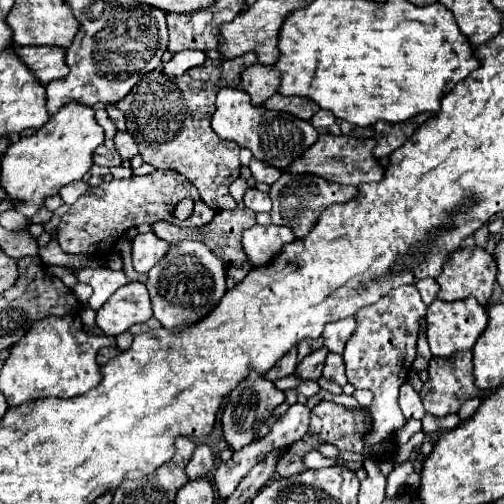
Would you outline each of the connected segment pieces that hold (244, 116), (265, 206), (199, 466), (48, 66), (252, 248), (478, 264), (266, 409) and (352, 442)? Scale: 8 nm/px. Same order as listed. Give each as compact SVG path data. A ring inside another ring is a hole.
M224 87L218 91L216 113L212 115L212 129L220 139L234 141L240 147L250 149L258 161L264 161L278 169L286 169L318 137L316 129L308 121L300 121L290 113L280 115L268 109L264 111L262 107L254 107L250 103L250 97L242 89L232 89L232 87Z
M248 189L244 193L244 205L256 213L262 213L262 211L270 213L270 209L272 209L272 201L270 201L268 193L262 193L258 189Z
M200 445L200 447L196 449L196 453L192 455L192 461L190 461L188 467L186 467L186 477L188 477L188 481L206 477L206 475L214 469L214 465L216 465L216 459L214 459L212 449L206 447L206 445Z
M16 47L16 53L42 85L62 79L70 71L64 61L66 49L62 47Z
M254 225L242 233L242 249L254 267L266 265L282 245L294 241L292 229L284 225Z
M482 247L458 249L444 261L442 273L436 277L440 285L438 297L444 301L458 301L476 297L480 305L486 305L496 281L496 263L492 255Z
M250 373L246 381L240 383L240 389L234 389L228 395L224 413L222 413L222 429L224 429L224 439L230 445L232 451L240 451L242 447L250 445L252 441L260 439L260 427L262 423L272 415L274 407L284 403L284 393L274 389L272 381L266 381L258 373Z
M322 401L320 405L316 405L312 409L312 423L310 423L310 431L292 445L292 453L288 453L288 457L284 457L284 461L280 461L280 465L276 467L276 473L280 477L292 477L296 473L302 473L306 471L308 467L304 465L304 455L312 449L316 449L318 445L322 443L332 443L336 445L338 449L342 451L360 451L364 449L364 443L362 443L362 435L368 431L368 425L364 423L364 419L358 419L354 411L342 407L342 405L336 405L336 403L326 403Z

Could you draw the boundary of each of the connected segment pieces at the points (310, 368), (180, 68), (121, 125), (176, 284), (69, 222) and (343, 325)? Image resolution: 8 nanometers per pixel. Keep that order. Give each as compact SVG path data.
M318 349L312 355L308 355L304 361L298 363L296 377L300 381L318 381L322 377L322 363L326 355L328 355L326 349Z
M182 51L182 53L176 53L166 65L164 65L164 73L166 75L180 75L196 65L202 65L206 59L204 51Z
M108 105L106 107L106 113L108 113L108 117L114 121L114 125L120 129L120 131L124 131L126 129L126 121L124 121L124 113L116 107L116 105Z
M180 241L172 245L168 255L150 269L144 283L152 299L154 317L162 323L162 327L172 329L196 323L214 309L228 289L224 267L224 261L220 261L220 257L216 257L202 241Z
M156 169L144 177L102 181L98 187L88 189L62 217L62 221L58 225L58 243L60 243L62 251L70 253L70 255L108 253L108 251L112 251L112 245L116 243L116 239L120 239L132 227L138 227L142 223L156 223L156 221L178 223L172 217L172 211L182 197L192 197L196 203L192 217L184 225L204 227L216 215L208 205L204 205L204 201L200 201L196 187L192 187L190 181L186 181L176 171Z
M348 317L348 319L340 319L340 321L334 321L334 323L328 323L324 327L324 347L330 351L330 353L342 353L344 351L344 341L348 341L348 337L354 333L354 323L356 319L354 317Z

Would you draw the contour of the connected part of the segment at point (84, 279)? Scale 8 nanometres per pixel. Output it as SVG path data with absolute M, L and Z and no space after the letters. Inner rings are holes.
M102 267L100 269L78 269L76 277L80 283L88 283L94 289L96 297L90 297L88 301L92 309L100 309L116 289L130 283L124 271L112 271L106 267L104 269Z

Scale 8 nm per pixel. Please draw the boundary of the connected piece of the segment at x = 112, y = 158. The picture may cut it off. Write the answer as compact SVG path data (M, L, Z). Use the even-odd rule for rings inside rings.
M106 139L106 141L94 151L94 163L96 163L96 165L106 165L106 167L122 165L122 159L120 159L118 151L114 149L112 139Z

